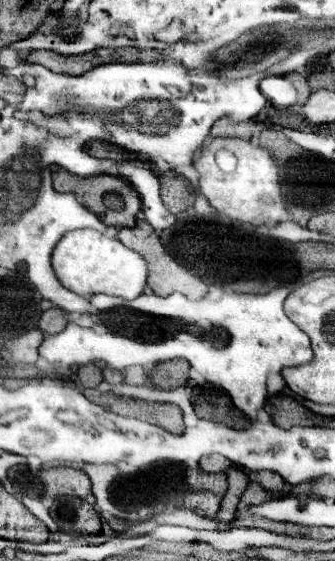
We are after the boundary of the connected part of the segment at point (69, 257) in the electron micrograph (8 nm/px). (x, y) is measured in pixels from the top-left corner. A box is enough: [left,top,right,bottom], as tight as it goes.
[53,229,147,299]

